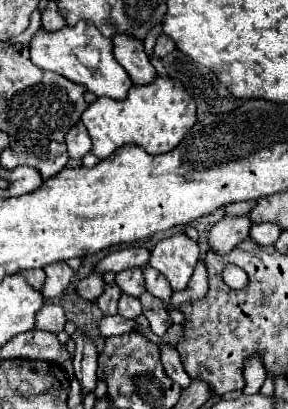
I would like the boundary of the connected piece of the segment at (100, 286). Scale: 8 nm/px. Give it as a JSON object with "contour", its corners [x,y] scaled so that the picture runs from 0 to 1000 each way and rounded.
{"contour":[[[326,665],[326,670],[313,670],[306,680],[278,685],[278,694],[271,694],[271,719],[278,719],[285,729],[299,729],[299,733],[333,733],[333,729],[361,714],[361,699],[368,699],[361,680]]]}

